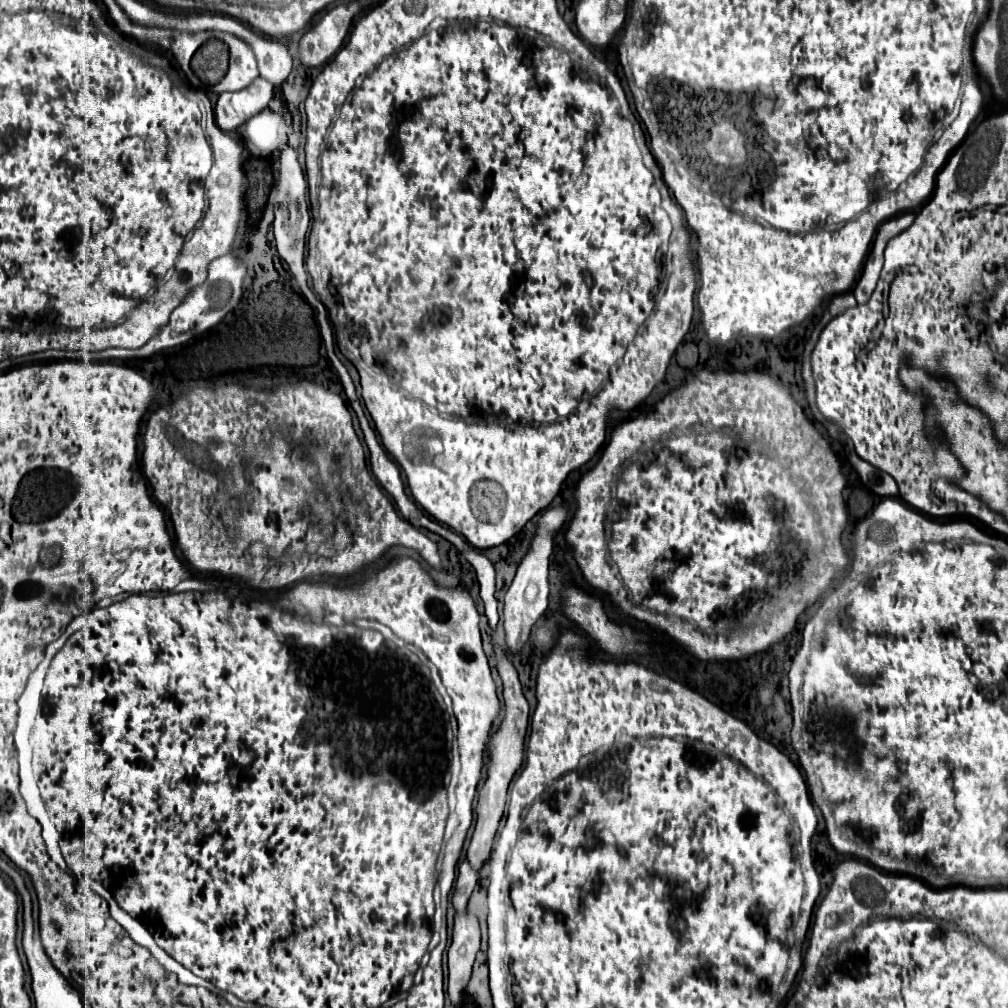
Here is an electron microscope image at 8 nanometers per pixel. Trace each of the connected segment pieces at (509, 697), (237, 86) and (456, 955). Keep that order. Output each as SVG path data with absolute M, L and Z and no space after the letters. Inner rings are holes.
M494 644L494 654L496 654L496 670L502 678L504 690L504 718L496 730L496 734L490 740L490 750L488 750L488 768L486 768L486 782L484 788L478 790L478 806L476 806L476 828L468 846L468 860L470 864L480 870L480 866L486 862L486 858L490 856L492 850L492 840L496 834L496 828L500 824L500 818L504 814L504 806L506 806L506 792L508 792L508 784L512 780L512 776L516 774L516 770L522 764L524 758L524 736L526 736L526 728L528 728L528 702L522 696L522 688L520 688L520 680L518 680L518 672L512 666L508 652L504 650L504 646Z
M212 32L212 36L220 36L220 40L224 40L230 46L230 68L224 80L218 82L218 86L212 86L210 90L222 94L222 92L234 92L246 88L258 76L258 64L252 48L244 44L244 40L232 34Z
M468 910L456 912L452 944L448 948L448 996L452 1004L460 1004L464 988L470 980L476 952L480 950L480 924Z

